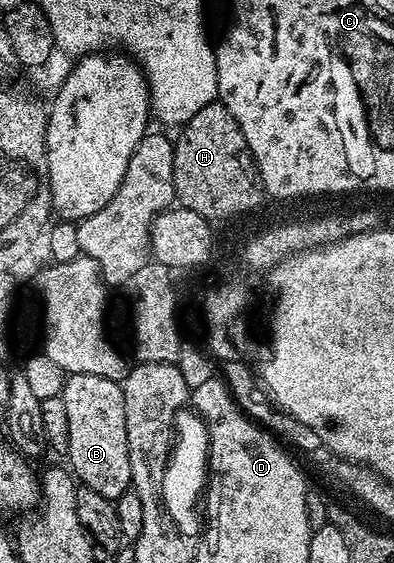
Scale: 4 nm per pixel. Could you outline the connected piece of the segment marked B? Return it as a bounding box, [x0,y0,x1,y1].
[61,374,131,500]

